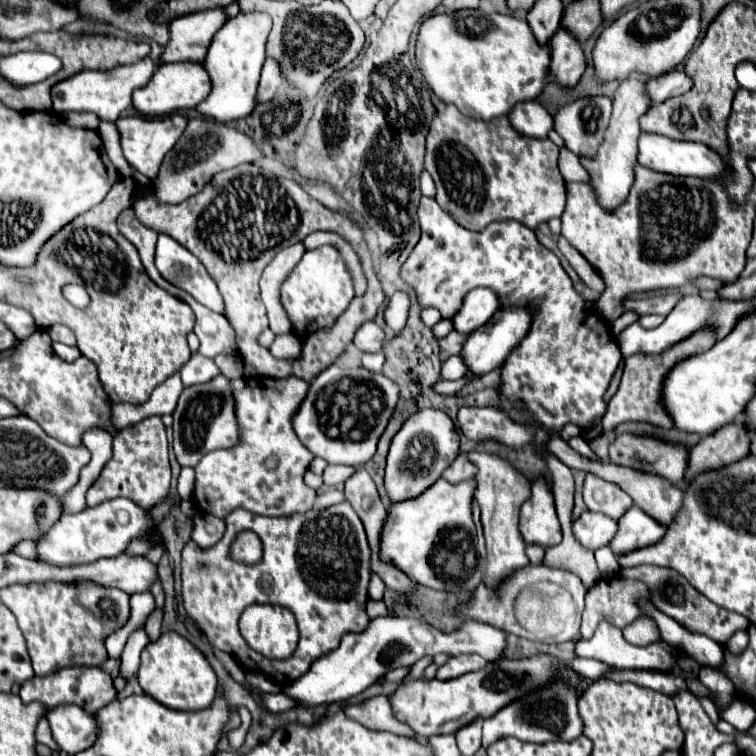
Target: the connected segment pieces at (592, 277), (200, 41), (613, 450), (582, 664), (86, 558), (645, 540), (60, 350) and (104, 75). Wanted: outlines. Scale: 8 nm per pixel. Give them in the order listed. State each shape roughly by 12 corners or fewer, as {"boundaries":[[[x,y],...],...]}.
{"boundaries":[[[557,240],[561,254],[591,290],[601,292],[599,274],[577,254],[577,250]],[[223,8],[171,22],[163,62],[201,62]],[[619,434],[611,462],[681,484],[689,450],[651,436]],[[579,657],[569,665],[577,673],[597,679],[613,669],[597,660]],[[115,498],[61,520],[41,562],[91,564],[165,538],[147,510]],[[633,506],[619,518],[619,556],[657,542],[667,528]],[[53,342],[59,358],[73,362],[81,356],[77,348]],[[149,56],[53,86],[53,110],[115,122],[155,72]]]}

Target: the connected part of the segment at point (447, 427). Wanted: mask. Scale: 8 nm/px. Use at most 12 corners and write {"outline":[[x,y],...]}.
{"outline":[[443,410],[409,416],[385,468],[391,502],[417,498],[459,454]]}

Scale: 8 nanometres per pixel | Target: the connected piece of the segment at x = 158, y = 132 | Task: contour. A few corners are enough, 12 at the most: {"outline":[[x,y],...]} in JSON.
{"outline":[[183,114],[119,118],[127,162],[155,178],[187,128]]}

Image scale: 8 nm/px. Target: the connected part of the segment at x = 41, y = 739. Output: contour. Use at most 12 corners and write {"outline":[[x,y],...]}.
{"outline":[[41,718],[37,724],[37,742],[59,748],[51,736],[49,722]]}

